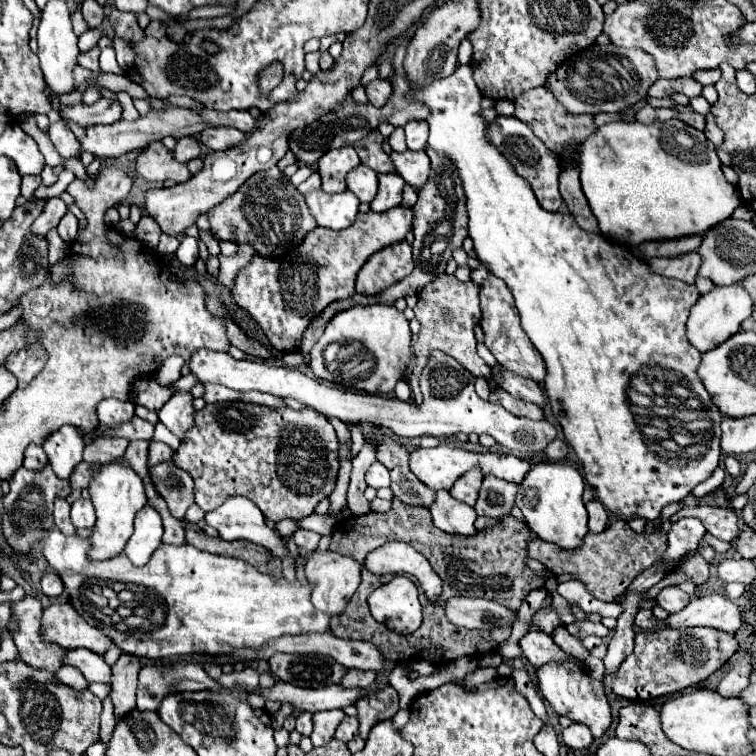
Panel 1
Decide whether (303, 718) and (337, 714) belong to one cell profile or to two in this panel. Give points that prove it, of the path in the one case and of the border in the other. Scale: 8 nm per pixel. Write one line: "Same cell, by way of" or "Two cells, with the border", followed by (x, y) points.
Two cells, with the border (310, 736), (313, 732), (314, 727), (314, 714)

